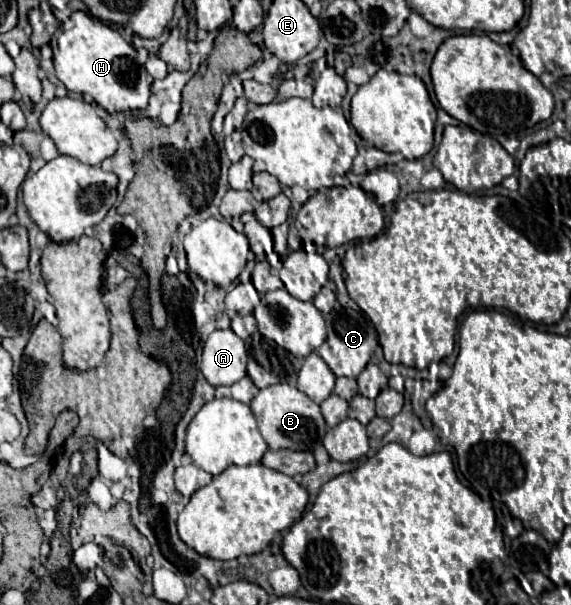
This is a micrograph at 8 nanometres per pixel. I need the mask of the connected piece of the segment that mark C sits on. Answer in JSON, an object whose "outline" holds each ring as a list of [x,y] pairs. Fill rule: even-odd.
{"outline":[[[341,308],[325,314],[325,324],[327,324],[327,344],[333,354],[327,366],[333,370],[335,376],[357,378],[377,348],[377,332],[371,320],[363,312],[357,312],[353,308]]]}

